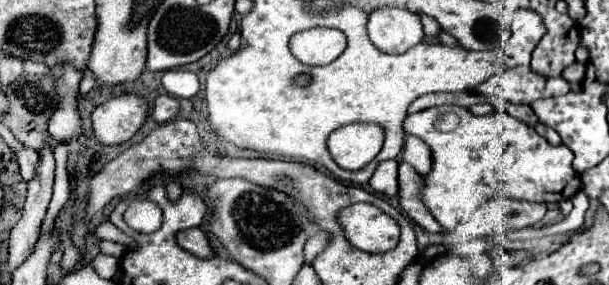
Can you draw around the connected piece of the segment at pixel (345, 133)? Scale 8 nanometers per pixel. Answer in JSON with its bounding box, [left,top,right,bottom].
[328,124,384,170]

